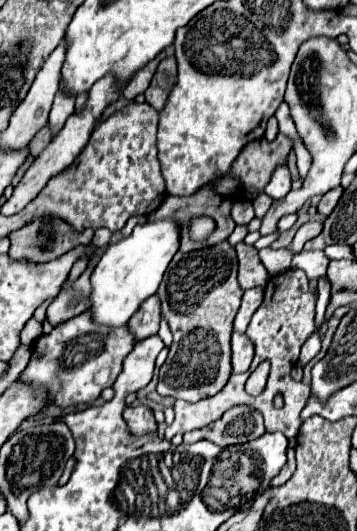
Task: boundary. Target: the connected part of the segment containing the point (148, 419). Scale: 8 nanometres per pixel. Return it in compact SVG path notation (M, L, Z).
M148 405L126 407L126 409L124 409L124 419L126 419L128 431L130 431L132 435L136 435L136 437L142 437L142 435L148 435L148 433L158 431L154 413L152 413L152 409L150 409Z

